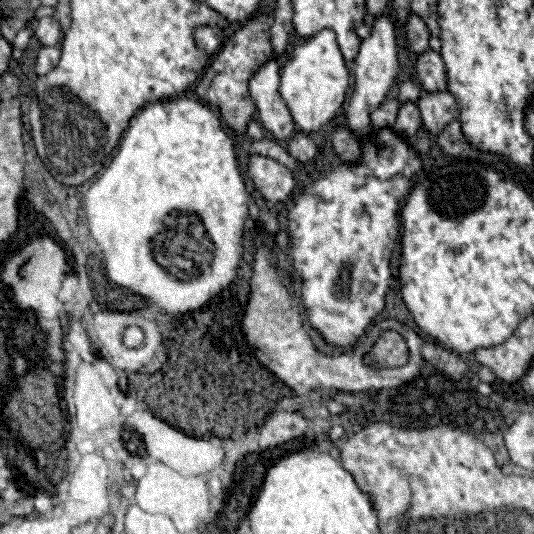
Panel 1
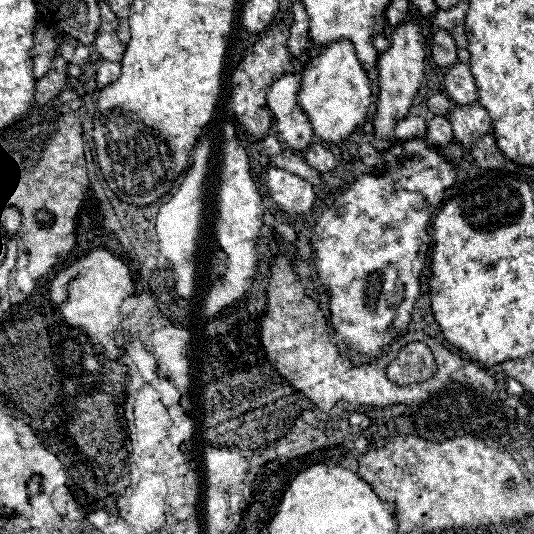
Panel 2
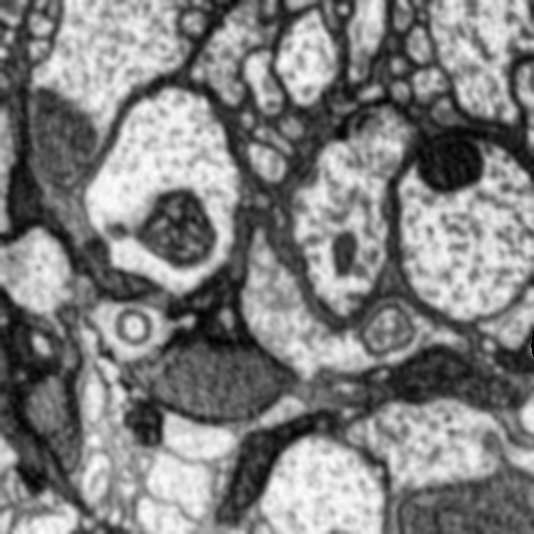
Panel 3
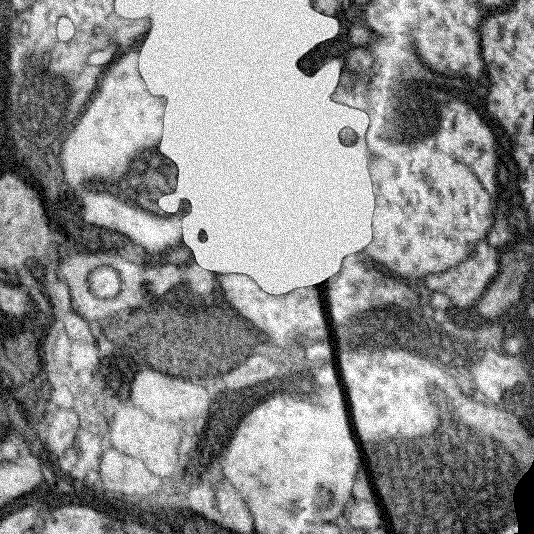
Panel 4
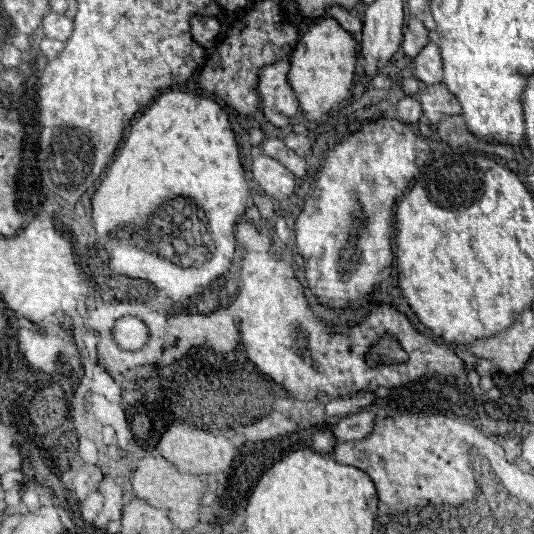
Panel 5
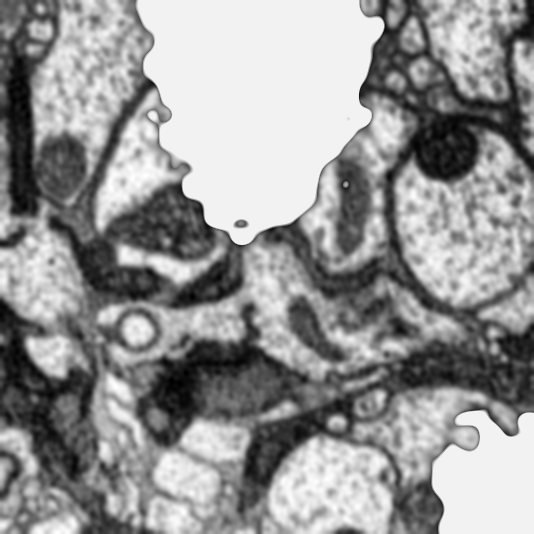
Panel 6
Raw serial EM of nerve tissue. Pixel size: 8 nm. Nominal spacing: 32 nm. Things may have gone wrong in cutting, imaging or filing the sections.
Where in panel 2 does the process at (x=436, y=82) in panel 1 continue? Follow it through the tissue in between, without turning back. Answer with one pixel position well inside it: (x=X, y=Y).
(x=460, y=84)

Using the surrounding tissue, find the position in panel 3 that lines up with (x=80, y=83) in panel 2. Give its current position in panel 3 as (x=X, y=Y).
(x=9, y=63)

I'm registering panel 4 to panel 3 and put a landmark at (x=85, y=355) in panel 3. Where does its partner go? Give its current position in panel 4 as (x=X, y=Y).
(x=54, y=309)

